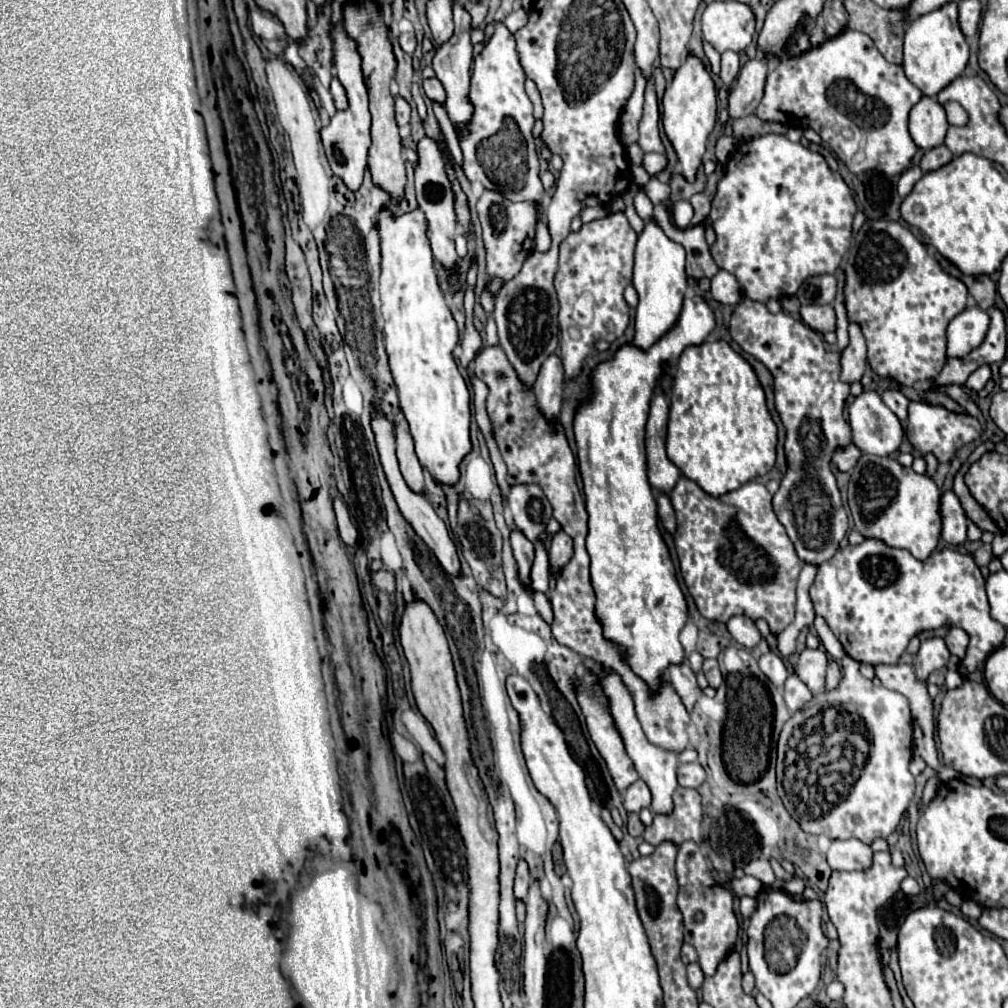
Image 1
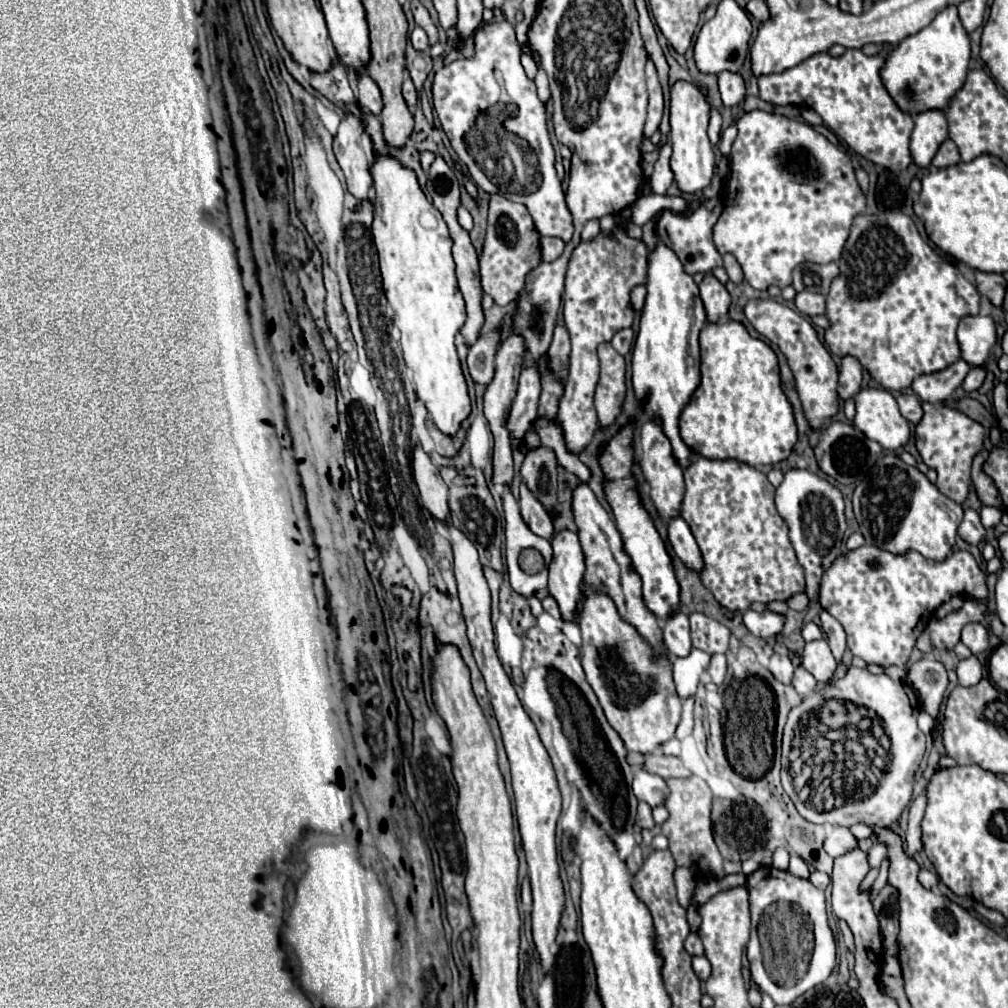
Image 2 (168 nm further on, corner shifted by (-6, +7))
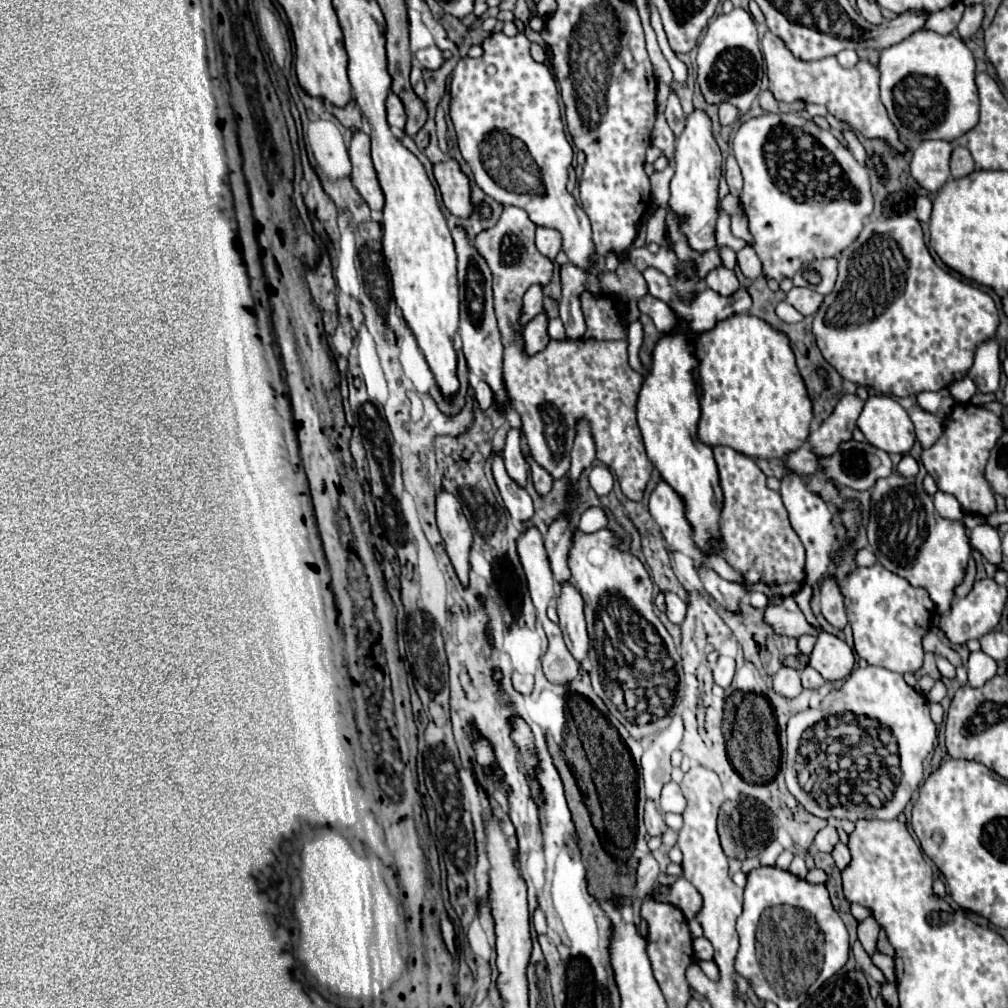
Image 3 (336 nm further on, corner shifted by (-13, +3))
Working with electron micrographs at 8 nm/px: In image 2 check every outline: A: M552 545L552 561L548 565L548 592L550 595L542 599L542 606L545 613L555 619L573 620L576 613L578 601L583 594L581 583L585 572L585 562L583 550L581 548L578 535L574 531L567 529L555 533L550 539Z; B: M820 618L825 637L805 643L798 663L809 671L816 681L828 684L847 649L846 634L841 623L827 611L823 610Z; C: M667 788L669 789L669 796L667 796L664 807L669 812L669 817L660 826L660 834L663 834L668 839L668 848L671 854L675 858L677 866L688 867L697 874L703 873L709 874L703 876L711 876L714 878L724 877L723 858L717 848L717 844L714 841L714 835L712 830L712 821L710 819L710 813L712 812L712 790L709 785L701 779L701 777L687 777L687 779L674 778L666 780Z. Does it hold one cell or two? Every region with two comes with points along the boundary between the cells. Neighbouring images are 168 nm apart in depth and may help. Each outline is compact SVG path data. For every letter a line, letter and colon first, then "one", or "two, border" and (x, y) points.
A: two, border (550, 595), (557, 603), (562, 619)
B: two, border (825, 637), (832, 656), (837, 662)
C: one

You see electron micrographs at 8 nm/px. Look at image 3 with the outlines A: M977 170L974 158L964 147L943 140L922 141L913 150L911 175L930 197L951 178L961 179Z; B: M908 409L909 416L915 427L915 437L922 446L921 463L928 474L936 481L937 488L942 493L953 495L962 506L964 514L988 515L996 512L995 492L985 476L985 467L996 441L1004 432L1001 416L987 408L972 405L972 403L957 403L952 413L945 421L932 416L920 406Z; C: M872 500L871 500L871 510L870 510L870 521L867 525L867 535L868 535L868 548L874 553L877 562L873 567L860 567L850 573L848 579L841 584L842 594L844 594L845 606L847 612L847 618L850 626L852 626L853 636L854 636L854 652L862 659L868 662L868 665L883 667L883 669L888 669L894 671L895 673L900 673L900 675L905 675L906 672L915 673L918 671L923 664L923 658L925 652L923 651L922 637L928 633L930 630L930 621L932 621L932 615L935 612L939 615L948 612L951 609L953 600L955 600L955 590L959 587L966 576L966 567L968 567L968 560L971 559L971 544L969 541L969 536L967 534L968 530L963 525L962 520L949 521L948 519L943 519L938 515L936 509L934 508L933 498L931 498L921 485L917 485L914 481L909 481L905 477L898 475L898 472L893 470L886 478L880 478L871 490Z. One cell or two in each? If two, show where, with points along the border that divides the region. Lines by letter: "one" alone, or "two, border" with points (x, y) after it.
A: two, border (954, 145), (951, 148), (949, 160), (951, 177)
B: two, border (944, 421), (941, 434), (930, 447), (924, 449)
C: two, border (877, 562), (889, 571), (901, 576), (909, 584), (922, 588), (929, 596), (935, 611)

